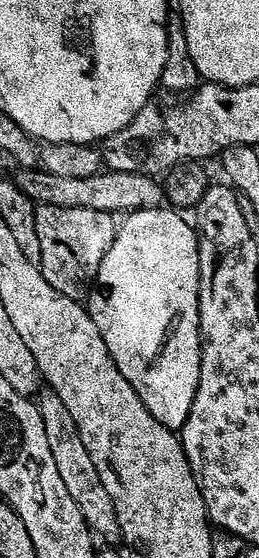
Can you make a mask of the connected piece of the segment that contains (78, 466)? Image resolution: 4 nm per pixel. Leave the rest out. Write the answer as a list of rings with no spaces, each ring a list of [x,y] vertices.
[[[47,388],[41,390],[38,409],[42,424],[46,428],[46,441],[50,444],[50,452],[54,456],[56,476],[62,478],[62,484],[66,488],[66,492],[70,494],[70,500],[74,500],[74,504],[80,509],[88,529],[92,531],[93,535],[112,533],[115,535],[118,530],[116,510],[112,506],[112,501],[104,486],[100,484],[100,477],[94,468],[94,462],[90,460],[80,440],[80,434],[72,423],[72,418],[69,417],[56,393]]]

